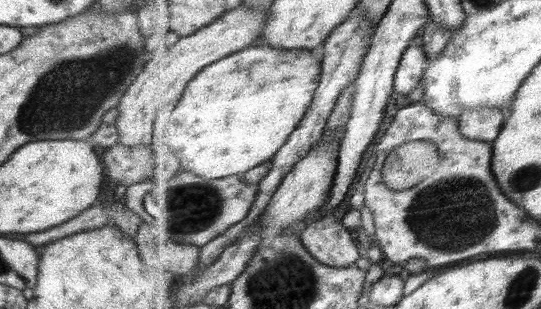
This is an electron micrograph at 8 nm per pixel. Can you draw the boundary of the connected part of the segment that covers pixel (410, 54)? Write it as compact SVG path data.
M411 45L405 52L401 67L397 72L396 91L402 95L409 95L411 91L415 91L421 85L427 62L427 50L424 46Z

